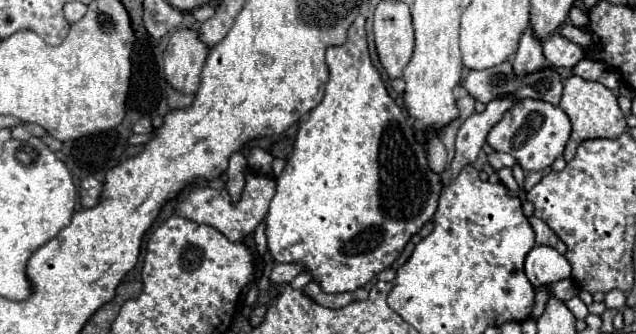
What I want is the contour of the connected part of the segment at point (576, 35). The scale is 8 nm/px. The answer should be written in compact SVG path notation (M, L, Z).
M563 25L563 27L559 29L559 33L561 33L565 39L569 39L569 41L573 41L573 43L581 45L583 49L585 49L585 47L589 47L589 43L591 43L589 33L581 31L581 29L579 29L579 27L575 27L575 25Z

